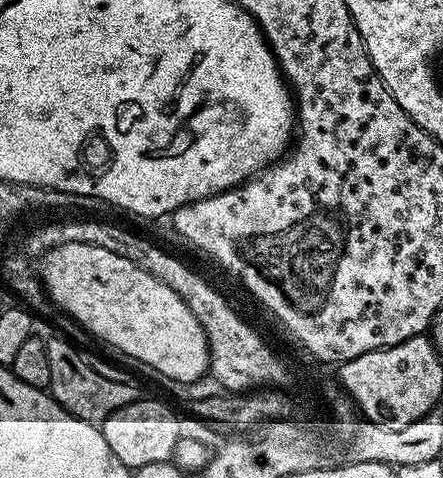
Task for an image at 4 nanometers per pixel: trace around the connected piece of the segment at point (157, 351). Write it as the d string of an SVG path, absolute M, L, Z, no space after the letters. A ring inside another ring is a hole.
M67 242L51 250L49 255L43 257L42 263L42 283L49 299L63 313L79 322L93 339L101 338L106 345L129 354L134 361L157 370L162 377L172 382L196 382L209 373L208 341L204 329L178 292L166 288L162 280L147 274L141 266L135 266L130 260L101 246L77 242Z

